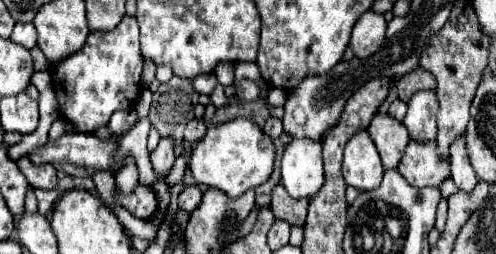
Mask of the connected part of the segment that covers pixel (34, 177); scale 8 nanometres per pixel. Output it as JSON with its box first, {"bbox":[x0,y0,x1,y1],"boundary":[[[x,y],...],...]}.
{"bbox":[16,156,58,190],"boundary":[[[22,156],[16,164],[22,170],[22,174],[28,178],[32,188],[40,188],[40,190],[54,190],[56,188],[58,178],[56,178],[56,168],[52,164],[36,166],[28,160],[28,156]]]}

